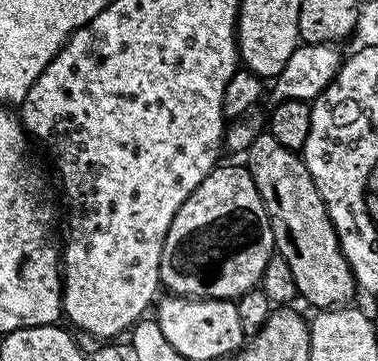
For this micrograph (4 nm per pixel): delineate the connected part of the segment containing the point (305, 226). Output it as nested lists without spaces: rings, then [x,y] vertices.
[[[269,133],[258,135],[252,145],[244,152],[244,166],[246,172],[252,177],[260,197],[264,201],[264,209],[270,218],[270,228],[274,234],[274,245],[277,254],[288,261],[288,269],[292,269],[292,277],[296,281],[299,296],[314,306],[314,309],[333,309],[351,302],[356,292],[354,274],[340,249],[340,241],[332,221],[328,217],[328,209],[316,189],[316,181],[312,173],[308,173],[306,163],[297,151],[284,149],[276,137]]]

